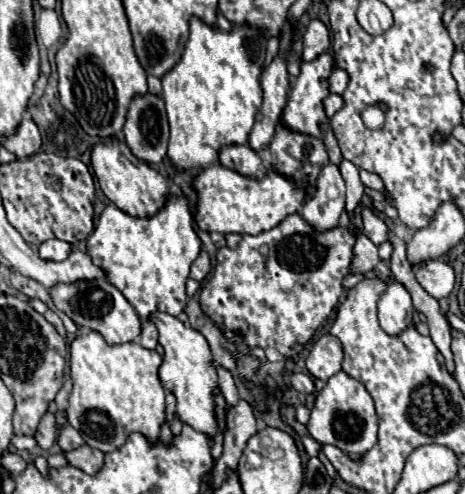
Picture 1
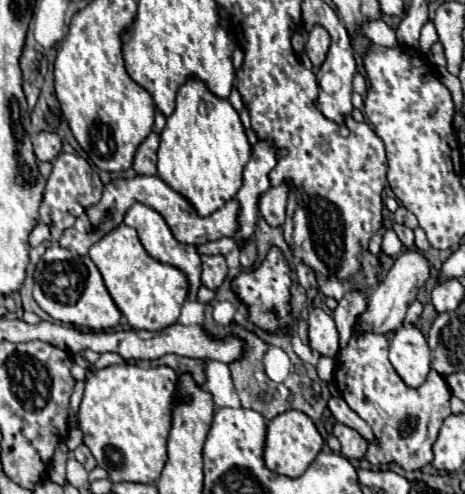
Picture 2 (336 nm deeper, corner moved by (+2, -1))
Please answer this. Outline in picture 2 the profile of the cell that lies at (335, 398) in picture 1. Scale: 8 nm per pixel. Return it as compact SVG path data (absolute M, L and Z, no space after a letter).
M336 422L334 428L332 428L332 434L342 444L342 454L348 460L362 460L364 458L366 448L368 448L368 442L356 430L350 430L348 426L342 426L340 422Z

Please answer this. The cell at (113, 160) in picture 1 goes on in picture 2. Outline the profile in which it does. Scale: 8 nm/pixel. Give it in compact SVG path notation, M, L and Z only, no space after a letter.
M134 204L126 216L124 216L124 224L136 228L138 236L140 236L140 242L142 246L146 248L146 252L154 258L154 260L160 260L164 264L172 264L176 268L180 268L186 276L188 276L188 282L190 282L190 298L194 300L196 298L196 290L200 286L200 254L196 250L196 246L190 246L190 244L180 244L174 234L170 232L166 220L150 206L146 204Z

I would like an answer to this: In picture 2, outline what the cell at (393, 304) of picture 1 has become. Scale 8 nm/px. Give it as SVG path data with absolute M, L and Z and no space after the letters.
M402 324L390 338L390 362L400 378L416 388L430 372L430 348L414 324Z

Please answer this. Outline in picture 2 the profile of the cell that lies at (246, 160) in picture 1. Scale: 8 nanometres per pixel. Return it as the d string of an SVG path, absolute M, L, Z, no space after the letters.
M280 184L276 188L268 188L260 196L258 208L270 226L282 226L284 212L286 212L286 198L288 198L288 186L286 184Z

